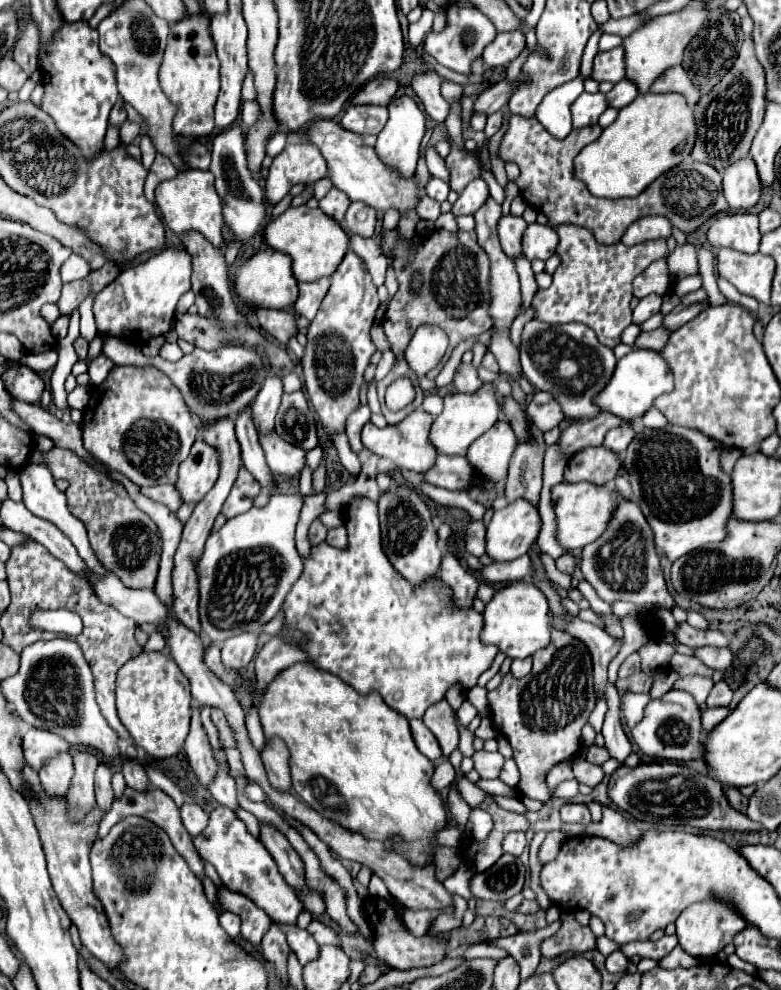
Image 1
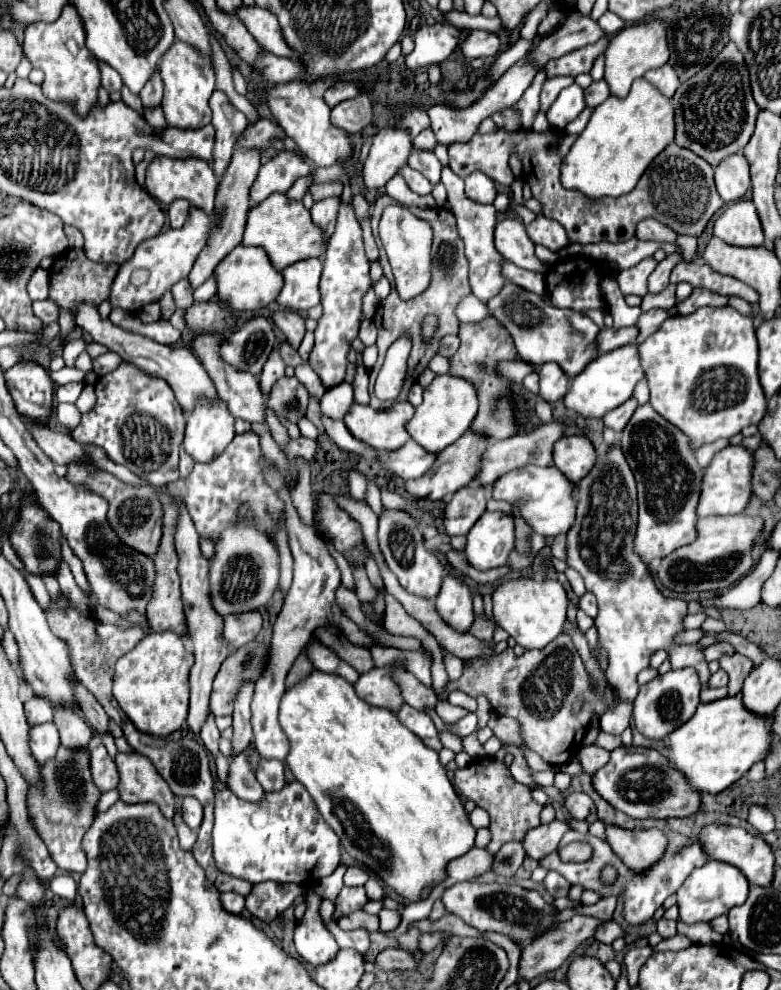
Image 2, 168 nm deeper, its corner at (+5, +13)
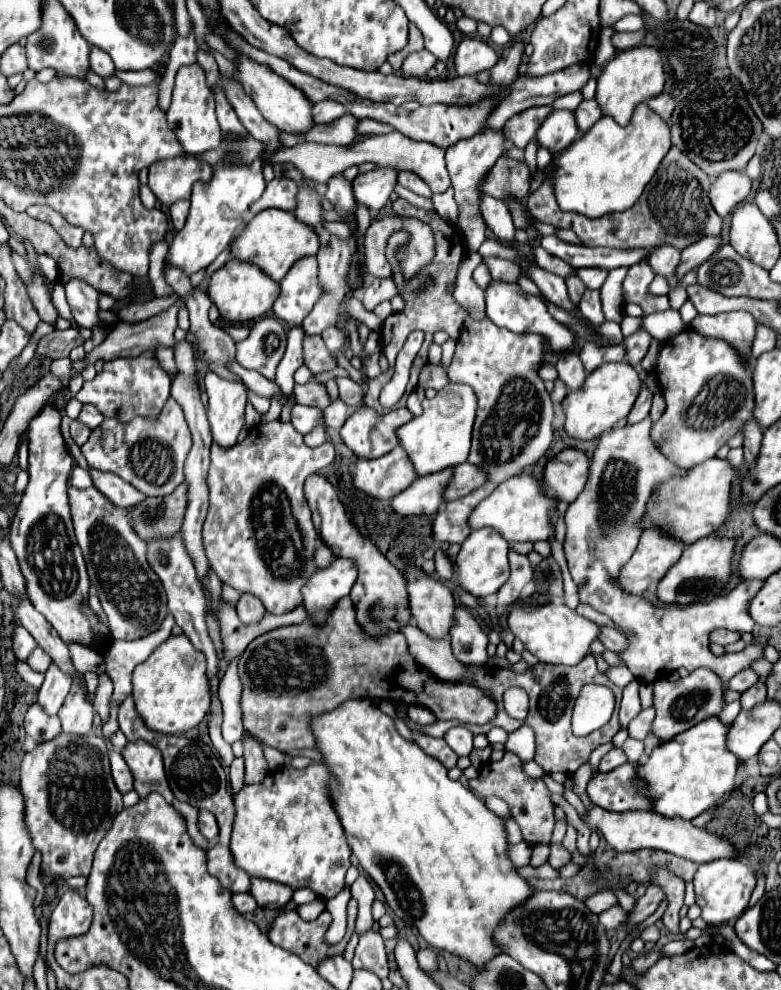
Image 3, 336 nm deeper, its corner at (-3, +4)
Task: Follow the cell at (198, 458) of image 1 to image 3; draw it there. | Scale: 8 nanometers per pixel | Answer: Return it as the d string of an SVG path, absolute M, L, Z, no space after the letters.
M208 372L204 378L204 388L208 392L206 416L212 442L220 448L234 448L238 444L238 434L244 428L246 386Z

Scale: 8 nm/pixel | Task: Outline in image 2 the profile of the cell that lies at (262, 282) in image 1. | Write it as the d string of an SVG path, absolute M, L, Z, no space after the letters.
M238 245L230 251L214 269L216 277L216 295L220 303L226 303L232 311L258 311L276 301L278 291L282 289L282 275L268 263L268 255L260 247Z

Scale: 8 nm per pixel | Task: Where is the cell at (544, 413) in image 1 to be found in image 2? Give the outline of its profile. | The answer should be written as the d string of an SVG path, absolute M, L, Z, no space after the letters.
M550 361L550 363L544 363L538 371L540 375L540 397L546 399L548 403L554 403L558 399L564 397L566 389L568 389L568 375L560 369L558 363Z

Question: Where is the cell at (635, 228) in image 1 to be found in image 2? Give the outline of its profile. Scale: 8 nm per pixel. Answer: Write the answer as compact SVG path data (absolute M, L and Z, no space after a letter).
M644 219L636 229L636 237L644 239L644 241L656 241L656 243L674 243L676 241L676 233L670 231L670 227L662 225L654 219Z

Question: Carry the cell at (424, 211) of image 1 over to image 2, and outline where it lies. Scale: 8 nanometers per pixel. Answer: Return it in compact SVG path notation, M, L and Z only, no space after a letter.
M404 165L404 167L398 171L398 175L402 175L404 181L408 183L408 187L410 187L414 193L418 193L418 195L428 195L428 193L432 191L432 185L430 185L418 171L410 169L408 165Z

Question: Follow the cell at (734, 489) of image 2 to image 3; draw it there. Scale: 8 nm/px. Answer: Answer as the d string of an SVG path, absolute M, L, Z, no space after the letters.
M710 458L700 466L688 470L684 478L672 478L654 488L648 502L648 512L644 518L644 528L656 524L684 544L692 544L698 538L704 538L726 522L732 512L732 484L738 478L738 470L720 458Z

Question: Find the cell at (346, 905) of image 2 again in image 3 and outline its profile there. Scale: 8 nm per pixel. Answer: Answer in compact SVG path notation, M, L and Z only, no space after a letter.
M352 898L352 900L348 902L348 930L346 930L344 940L338 942L338 944L326 944L326 940L324 940L324 934L326 934L330 922L332 922L332 918L330 918L328 912L322 912L322 914L318 916L318 920L314 920L314 922L304 922L304 920L298 916L298 912L296 912L296 910L290 910L290 908L280 910L280 914L276 916L276 920L274 920L272 928L270 928L268 938L270 938L270 942L274 942L276 946L280 946L280 948L284 948L284 950L288 950L288 952L294 952L294 954L300 956L306 964L310 964L310 966L316 968L322 958L328 958L328 956L334 956L334 954L342 954L342 952L344 952L344 946L346 946L346 942L350 940L350 936L352 936L352 932L354 932L356 912L358 912L358 902Z

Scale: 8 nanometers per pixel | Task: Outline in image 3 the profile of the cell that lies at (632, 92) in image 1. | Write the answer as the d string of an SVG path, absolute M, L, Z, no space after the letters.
M596 98L582 100L580 106L576 108L576 124L578 124L580 132L590 130L590 126L600 118L602 118L602 110L600 110L600 104L596 102Z

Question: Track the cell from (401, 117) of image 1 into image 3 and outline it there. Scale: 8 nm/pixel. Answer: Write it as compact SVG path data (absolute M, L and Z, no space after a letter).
M376 166L374 170L356 176L352 188L358 204L366 204L370 210L380 210L394 192L396 182L398 182L398 170Z

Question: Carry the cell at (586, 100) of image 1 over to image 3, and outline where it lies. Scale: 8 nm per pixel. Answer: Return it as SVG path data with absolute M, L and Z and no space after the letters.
M552 110L546 122L542 122L542 128L538 128L536 132L538 144L550 148L552 152L566 148L576 136L578 136L578 126L574 124L572 110Z

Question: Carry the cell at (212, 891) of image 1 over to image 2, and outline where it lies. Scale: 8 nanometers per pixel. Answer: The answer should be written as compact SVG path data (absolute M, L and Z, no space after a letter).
M180 813L174 815L174 825L176 825L178 837L180 837L180 845L182 845L182 849L190 851L192 845L194 845L194 841L196 841L196 833L194 833L186 823L184 823L184 819L182 819Z

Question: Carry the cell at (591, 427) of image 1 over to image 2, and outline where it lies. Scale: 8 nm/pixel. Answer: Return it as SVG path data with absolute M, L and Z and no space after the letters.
M546 423L534 431L520 433L516 437L504 439L504 441L488 441L486 451L482 453L480 459L480 471L474 477L474 483L478 485L490 485L498 477L502 477L506 471L512 471L514 467L524 467L524 465L550 465L552 463L552 445L564 435L564 425L562 423Z

